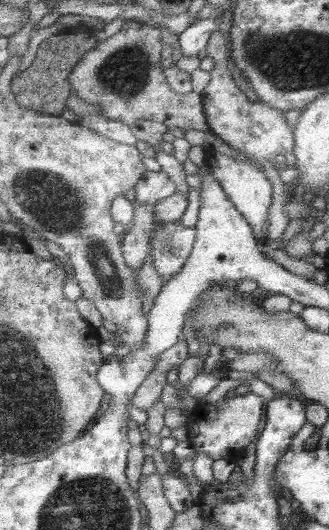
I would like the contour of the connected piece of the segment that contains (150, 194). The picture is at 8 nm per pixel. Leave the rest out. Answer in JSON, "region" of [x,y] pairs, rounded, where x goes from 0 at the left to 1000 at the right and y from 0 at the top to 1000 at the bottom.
{"region":[[[450,323],[416,349],[416,381],[426,387],[474,389],[492,377],[541,364],[535,343],[498,323]]]}

